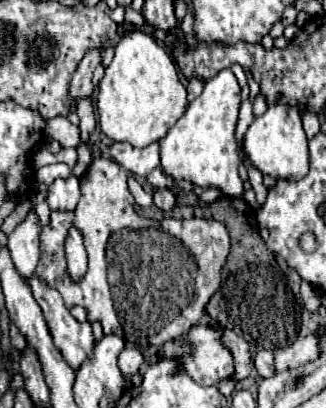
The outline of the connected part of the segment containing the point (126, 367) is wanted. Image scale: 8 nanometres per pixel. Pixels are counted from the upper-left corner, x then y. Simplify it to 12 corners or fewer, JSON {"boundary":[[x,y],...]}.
{"boundary":[[126,348],[118,356],[124,378],[134,376],[142,364],[136,348]]}

